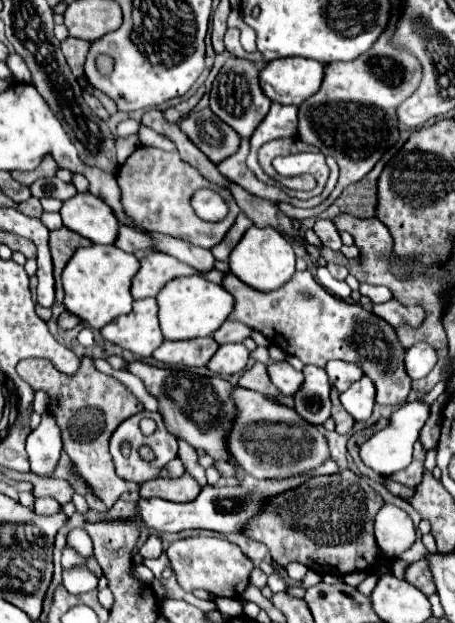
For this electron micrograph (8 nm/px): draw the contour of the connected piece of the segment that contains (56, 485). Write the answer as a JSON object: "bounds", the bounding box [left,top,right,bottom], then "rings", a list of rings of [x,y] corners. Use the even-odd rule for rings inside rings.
{"bounds":[32,476,74,504],"rings":[[[32,476],[32,484],[34,484],[34,494],[36,496],[52,496],[60,504],[70,502],[72,494],[74,494],[74,488],[70,486],[68,480],[56,480],[56,478],[42,480],[38,476]]]}

